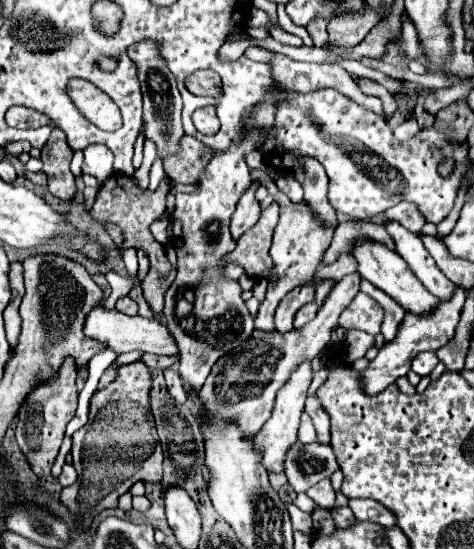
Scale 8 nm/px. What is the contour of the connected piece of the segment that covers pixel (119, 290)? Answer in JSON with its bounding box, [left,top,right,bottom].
[102,272,139,310]

